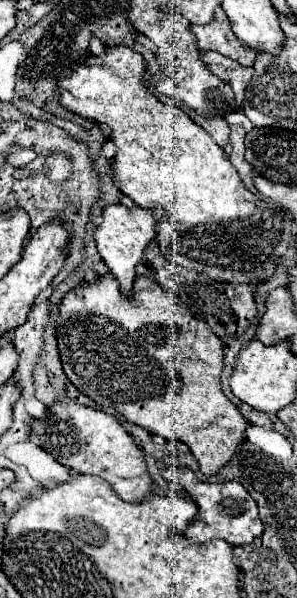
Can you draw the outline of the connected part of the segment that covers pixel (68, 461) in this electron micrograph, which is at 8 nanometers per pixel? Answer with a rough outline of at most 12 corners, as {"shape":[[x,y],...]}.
{"shape":[[70,398],[32,422],[60,464],[126,502],[152,492],[142,450],[112,414]]}

